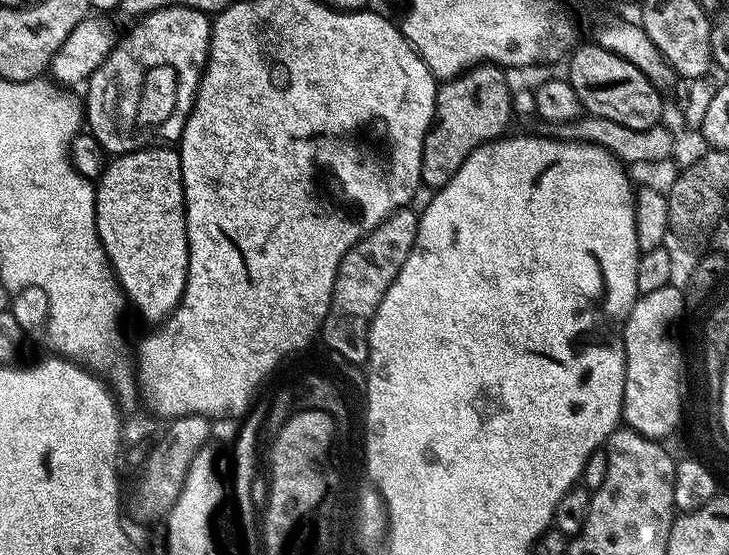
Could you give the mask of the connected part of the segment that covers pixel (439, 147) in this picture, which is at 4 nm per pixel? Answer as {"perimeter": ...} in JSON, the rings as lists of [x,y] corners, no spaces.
{"perimeter":[[[485,62],[461,72],[453,80],[443,81],[437,87],[432,124],[422,146],[420,178],[427,187],[438,189],[446,186],[446,182],[458,174],[458,166],[462,166],[474,150],[491,140],[501,139],[509,131],[508,123],[514,120],[514,88],[508,85],[504,75],[506,72],[501,65]]]}

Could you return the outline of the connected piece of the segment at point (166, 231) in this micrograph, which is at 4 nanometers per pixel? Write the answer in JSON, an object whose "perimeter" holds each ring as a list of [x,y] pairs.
{"perimeter":[[[149,146],[138,152],[125,152],[109,159],[96,185],[96,233],[116,274],[127,303],[136,307],[144,320],[163,322],[180,305],[188,277],[188,223],[184,203],[182,162],[172,146]]]}

